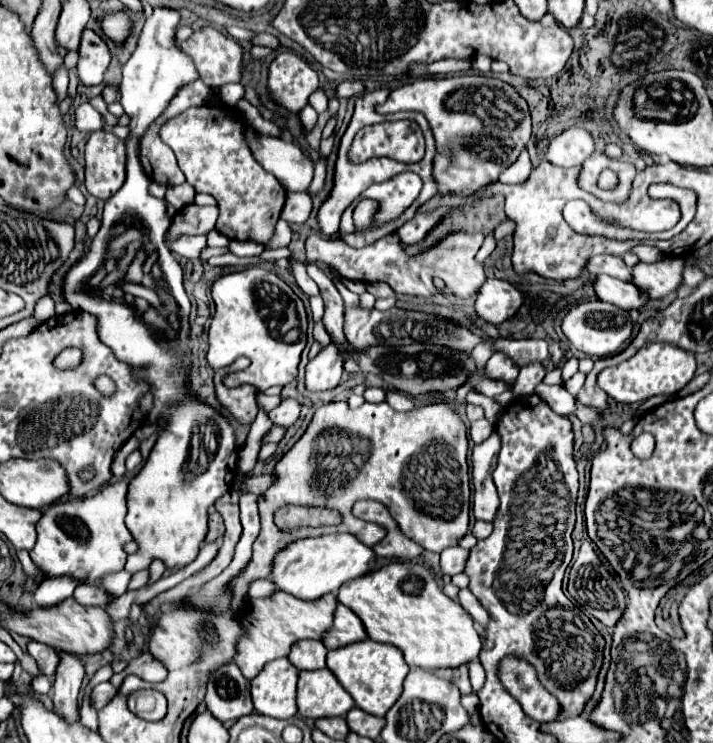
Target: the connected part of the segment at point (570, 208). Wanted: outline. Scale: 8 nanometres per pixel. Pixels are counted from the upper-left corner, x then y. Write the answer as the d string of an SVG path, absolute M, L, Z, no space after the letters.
M571 201L563 209L563 217L569 227L583 235L605 235L609 237L609 227L605 221L591 213L591 207L585 201Z

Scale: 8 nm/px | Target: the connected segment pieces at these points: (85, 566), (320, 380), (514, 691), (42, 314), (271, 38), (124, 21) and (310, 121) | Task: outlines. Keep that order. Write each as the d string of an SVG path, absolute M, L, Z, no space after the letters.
M117 481L91 497L59 501L49 505L49 509L43 509L41 521L37 521L37 545L29 553L33 563L47 577L69 575L85 583L93 583L105 573L123 569L127 557L123 543L131 539L123 521L127 513L125 495L127 483Z
M329 343L307 363L305 383L309 391L333 389L335 385L339 385L341 377L343 377L343 361L341 351L337 349L335 343Z
M509 655L499 661L497 675L503 689L519 701L529 717L535 721L555 721L559 717L559 701L545 687L541 687L541 681L537 681L537 673L529 661Z
M45 295L45 297L35 305L35 315L37 315L41 321L45 321L45 319L49 319L49 317L55 315L55 301L51 299L51 295Z
M257 33L253 39L251 39L253 45L265 45L265 47L273 47L277 49L279 47L279 39L275 35L269 35L269 33Z
M127 13L119 15L107 15L103 21L103 33L115 39L117 43L123 43L127 39L127 33L131 29L131 17Z
M305 105L299 115L301 115L301 121L303 121L303 125L305 125L305 131L309 133L311 127L315 125L315 121L317 121L317 111L315 111L311 105Z

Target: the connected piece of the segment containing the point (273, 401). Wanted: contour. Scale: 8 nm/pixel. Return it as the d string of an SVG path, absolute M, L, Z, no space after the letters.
M263 392L257 394L257 405L259 409L264 409L265 412L269 412L272 408L274 409L281 403L282 398L280 395L268 396Z

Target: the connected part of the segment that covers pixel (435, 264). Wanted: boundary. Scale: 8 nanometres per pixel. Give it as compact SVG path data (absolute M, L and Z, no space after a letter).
M341 225L341 233L331 239L320 238L319 234L310 235L306 241L306 260L322 262L325 265L335 267L343 277L347 279L363 279L363 281L385 281L389 283L397 293L405 295L429 295L435 291L433 279L441 277L447 283L447 289L451 289L459 297L469 297L477 289L481 289L485 281L483 265L475 261L477 251L483 245L481 233L463 233L453 231L445 235L437 245L425 249L419 255L407 255L403 247L351 247L347 245L341 235L345 233L345 225Z

